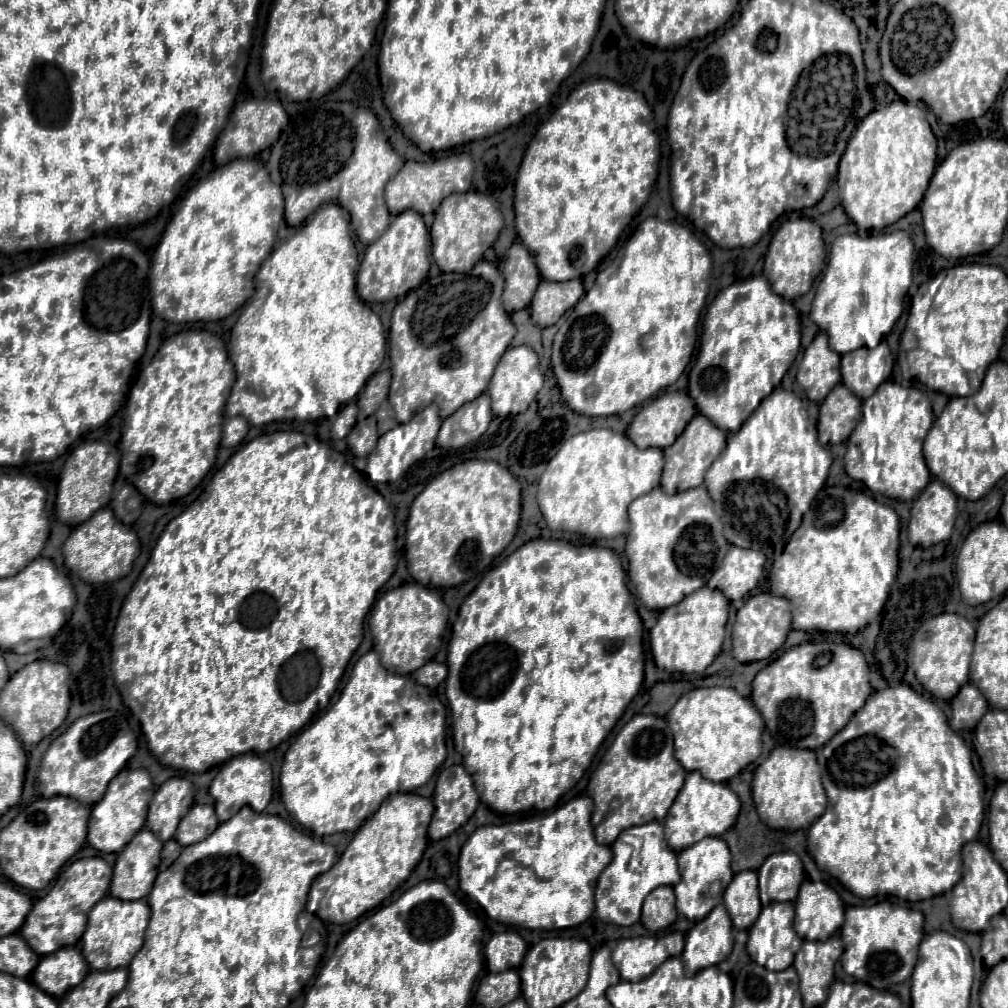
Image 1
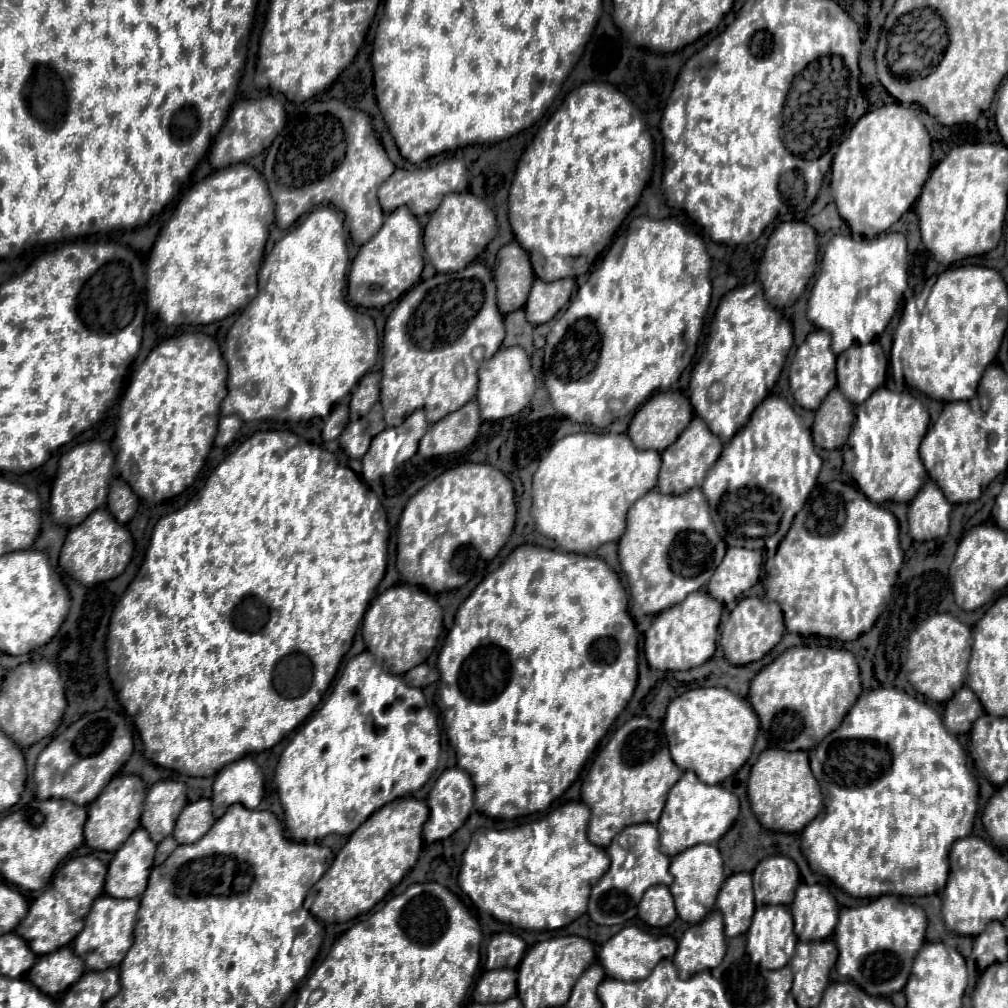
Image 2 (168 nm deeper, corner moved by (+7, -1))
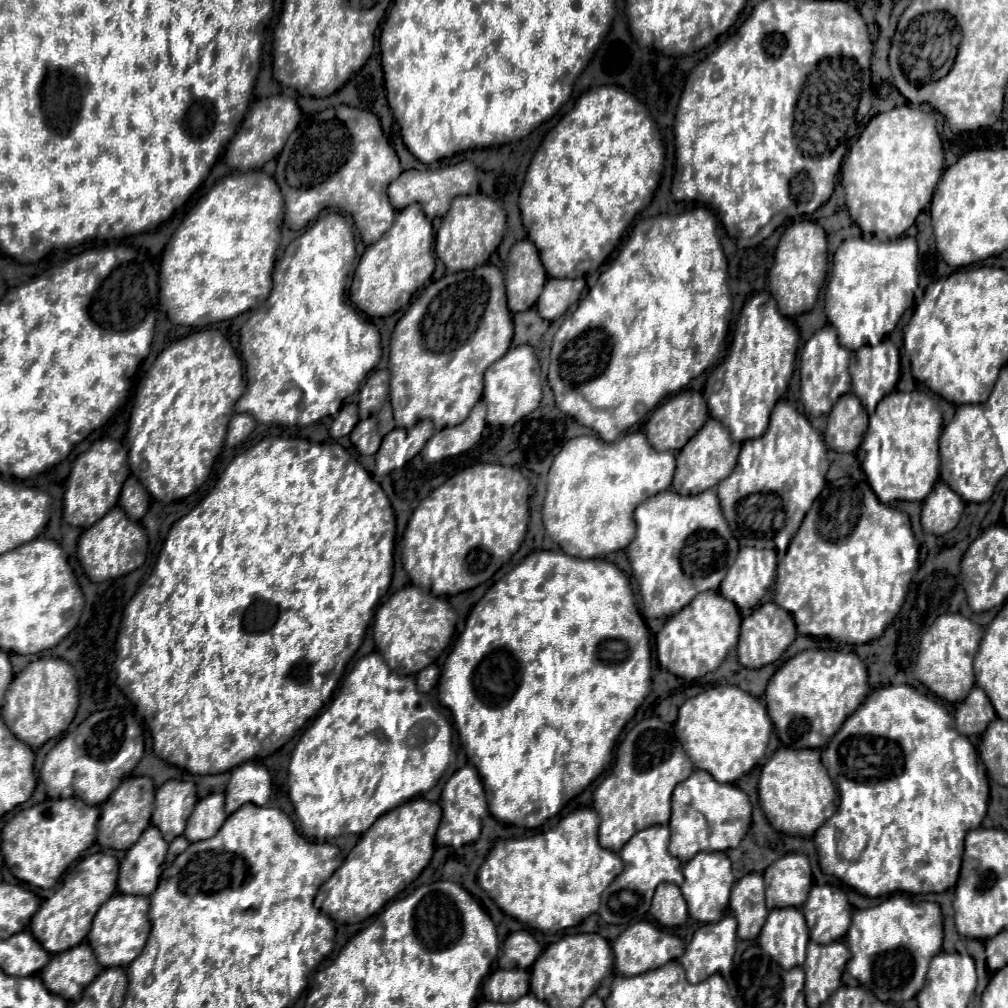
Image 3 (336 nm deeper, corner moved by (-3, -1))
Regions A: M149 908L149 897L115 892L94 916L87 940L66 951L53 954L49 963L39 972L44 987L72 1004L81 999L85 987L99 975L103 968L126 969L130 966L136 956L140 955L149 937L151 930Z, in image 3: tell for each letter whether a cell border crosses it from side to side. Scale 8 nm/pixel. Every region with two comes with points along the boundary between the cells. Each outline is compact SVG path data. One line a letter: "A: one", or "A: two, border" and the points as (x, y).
A: two, border (86, 941), (96, 961), (102, 968)

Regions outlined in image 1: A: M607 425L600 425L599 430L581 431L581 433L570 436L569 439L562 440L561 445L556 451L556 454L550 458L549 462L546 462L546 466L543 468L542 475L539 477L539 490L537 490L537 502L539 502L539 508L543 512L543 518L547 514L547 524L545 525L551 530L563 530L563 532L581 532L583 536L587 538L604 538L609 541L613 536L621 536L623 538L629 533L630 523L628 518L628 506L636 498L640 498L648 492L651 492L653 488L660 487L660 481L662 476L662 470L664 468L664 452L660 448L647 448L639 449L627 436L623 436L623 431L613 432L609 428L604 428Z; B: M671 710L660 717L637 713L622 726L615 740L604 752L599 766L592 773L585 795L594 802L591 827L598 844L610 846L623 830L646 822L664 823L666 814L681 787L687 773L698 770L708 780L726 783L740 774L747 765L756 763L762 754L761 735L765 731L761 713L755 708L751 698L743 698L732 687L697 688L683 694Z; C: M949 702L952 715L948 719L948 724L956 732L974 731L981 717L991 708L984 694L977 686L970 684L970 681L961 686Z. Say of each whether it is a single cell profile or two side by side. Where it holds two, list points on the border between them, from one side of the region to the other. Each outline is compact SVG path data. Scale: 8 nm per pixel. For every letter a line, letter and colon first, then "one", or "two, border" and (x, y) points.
A: one
B: two, border (664, 717), (673, 739), (673, 755), (688, 772)
C: one

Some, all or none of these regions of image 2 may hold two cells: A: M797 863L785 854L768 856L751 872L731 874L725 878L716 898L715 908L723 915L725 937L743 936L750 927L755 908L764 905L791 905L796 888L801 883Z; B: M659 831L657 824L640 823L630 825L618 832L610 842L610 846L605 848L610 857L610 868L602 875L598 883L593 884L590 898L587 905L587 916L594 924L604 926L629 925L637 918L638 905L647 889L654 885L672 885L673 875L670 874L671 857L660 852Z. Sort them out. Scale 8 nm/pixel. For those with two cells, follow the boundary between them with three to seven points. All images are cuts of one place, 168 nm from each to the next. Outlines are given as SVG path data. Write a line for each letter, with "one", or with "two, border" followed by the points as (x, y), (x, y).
A: two, border (751, 872), (754, 904), (756, 906)
B: one

